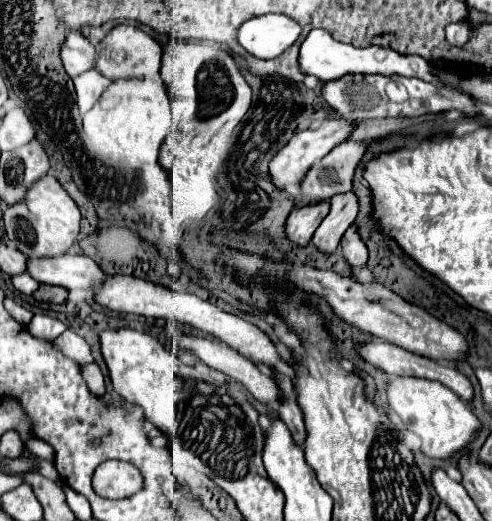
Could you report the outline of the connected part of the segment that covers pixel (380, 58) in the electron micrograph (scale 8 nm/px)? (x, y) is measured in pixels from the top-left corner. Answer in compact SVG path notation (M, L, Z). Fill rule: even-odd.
M313 29L305 37L299 49L299 69L303 75L313 75L321 81L329 81L335 77L343 77L345 73L383 73L383 75L401 75L401 77L417 77L423 81L437 81L429 73L429 63L421 55L399 55L391 47L371 45L365 49L357 49L353 45L337 43L325 29Z

